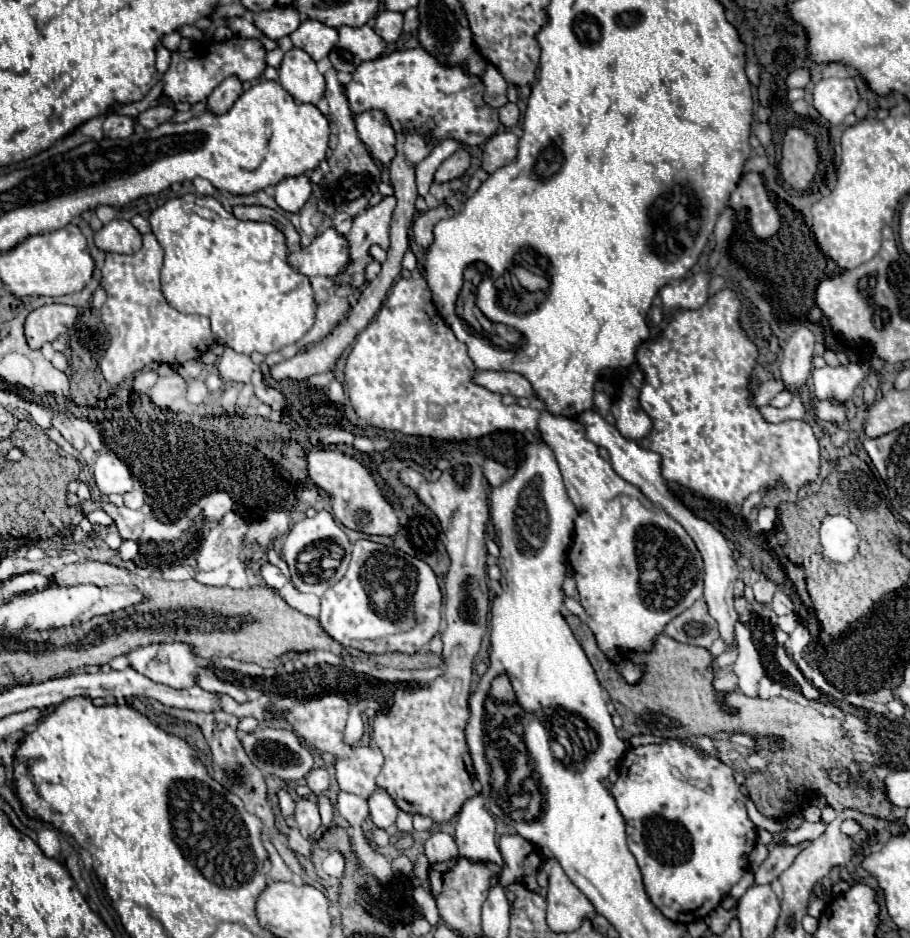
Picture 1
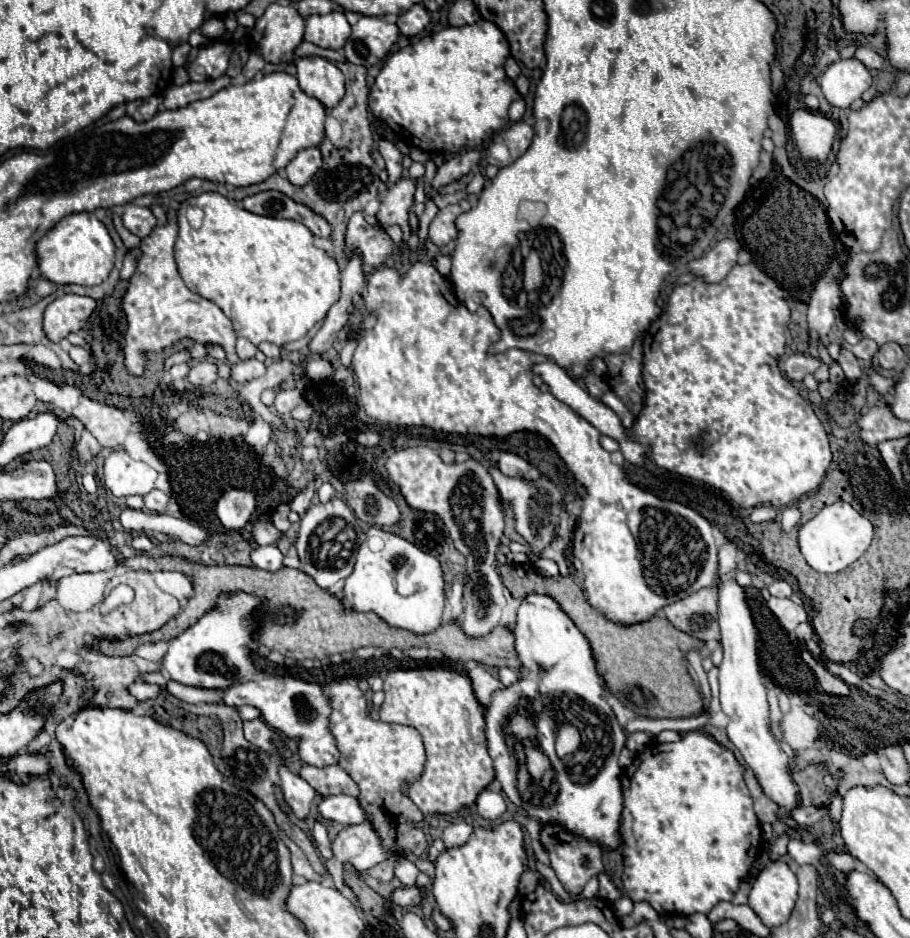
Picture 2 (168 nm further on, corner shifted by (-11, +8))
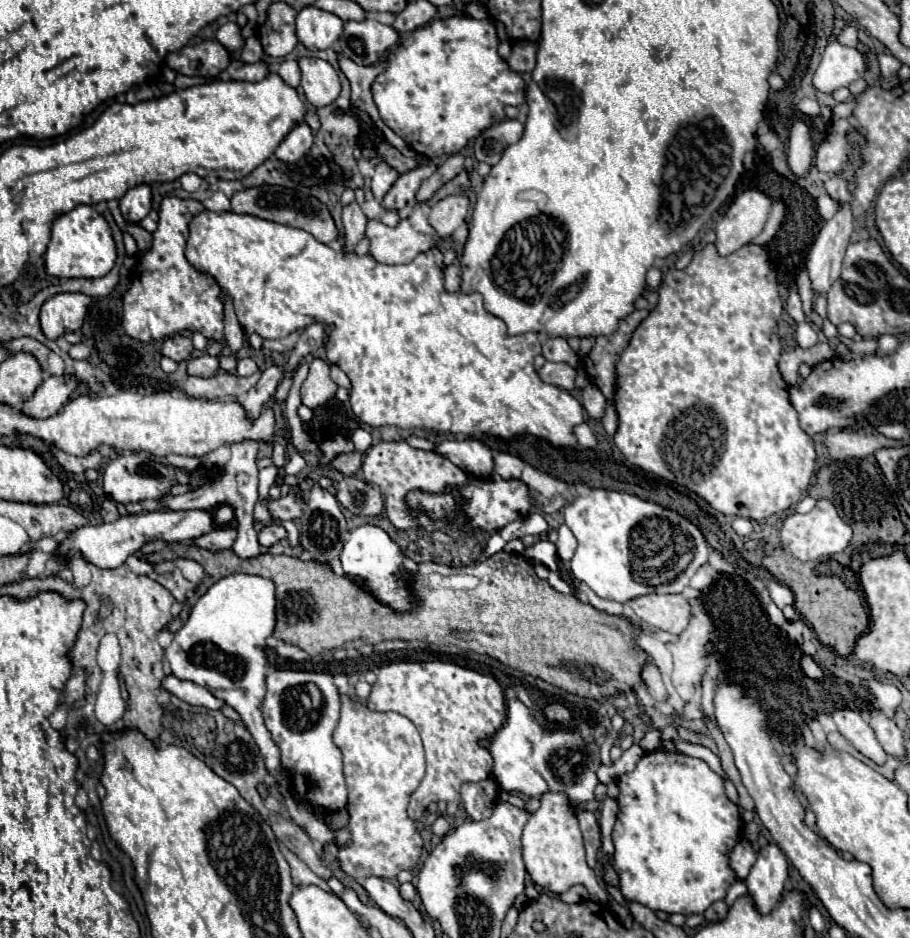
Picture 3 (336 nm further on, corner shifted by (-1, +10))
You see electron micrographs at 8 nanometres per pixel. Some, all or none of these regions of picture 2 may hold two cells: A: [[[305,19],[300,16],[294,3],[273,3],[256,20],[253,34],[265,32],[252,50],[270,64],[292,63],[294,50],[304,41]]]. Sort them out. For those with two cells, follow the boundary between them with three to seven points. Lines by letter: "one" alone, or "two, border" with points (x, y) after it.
A: one

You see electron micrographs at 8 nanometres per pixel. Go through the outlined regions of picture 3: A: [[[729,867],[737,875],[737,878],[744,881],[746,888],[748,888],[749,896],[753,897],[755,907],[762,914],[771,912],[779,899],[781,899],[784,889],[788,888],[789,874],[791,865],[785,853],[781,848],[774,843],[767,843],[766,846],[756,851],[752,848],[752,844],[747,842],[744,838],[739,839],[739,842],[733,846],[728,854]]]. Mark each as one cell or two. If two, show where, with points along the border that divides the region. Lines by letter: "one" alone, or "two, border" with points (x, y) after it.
A: two, border (756, 851), (755, 861), (744, 881)

